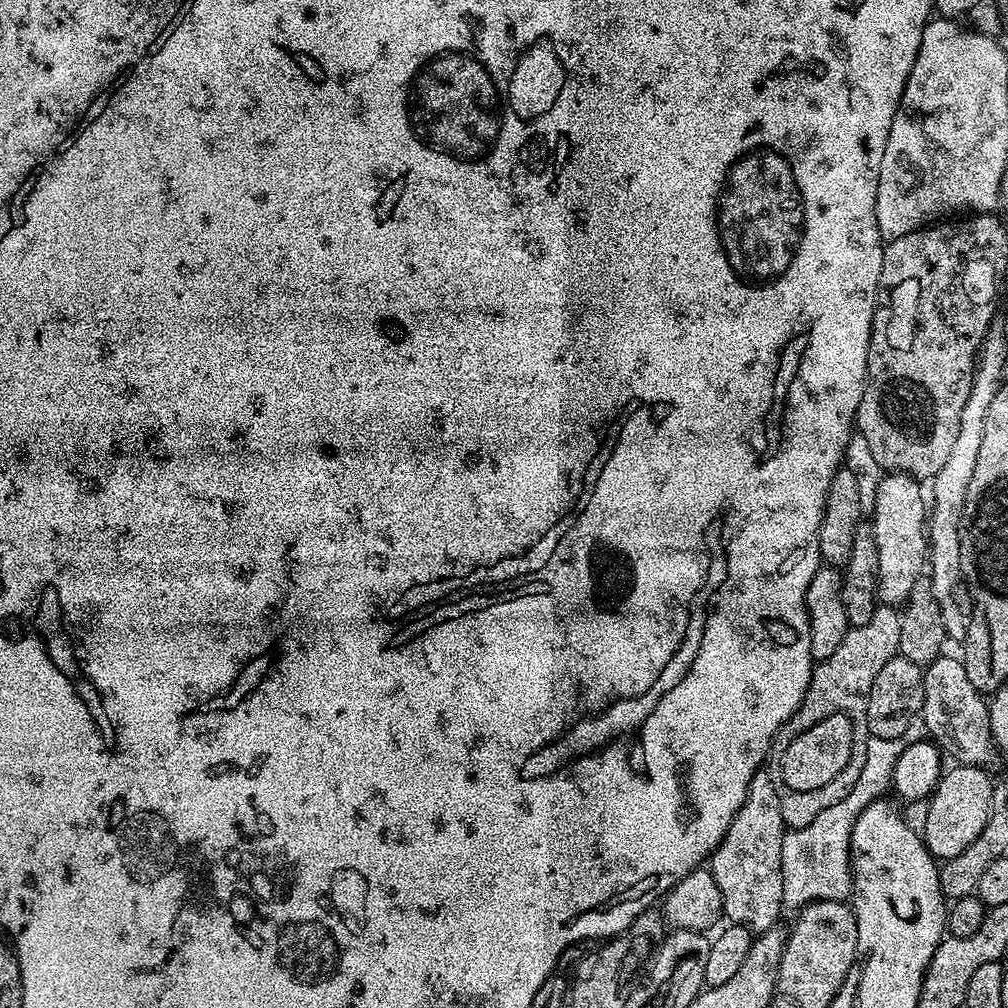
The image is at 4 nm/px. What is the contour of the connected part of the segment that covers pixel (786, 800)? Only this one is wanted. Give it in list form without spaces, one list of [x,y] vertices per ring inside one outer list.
[[[878,606],[874,610],[874,618],[866,622],[866,626],[857,628],[849,627],[846,638],[842,638],[838,650],[830,654],[830,658],[819,661],[813,667],[810,686],[802,698],[796,713],[780,727],[776,739],[772,741],[771,758],[786,758],[786,744],[790,740],[796,740],[799,736],[807,736],[819,726],[823,720],[832,720],[837,716],[840,720],[848,720],[852,727],[850,731],[850,751],[848,757],[831,772],[829,777],[818,780],[818,786],[814,790],[792,790],[792,786],[774,784],[774,790],[778,790],[778,806],[782,806],[782,822],[785,829],[795,830],[802,826],[810,826],[822,810],[834,806],[834,802],[842,802],[846,794],[858,782],[862,774],[862,766],[866,766],[868,757],[868,699],[870,698],[870,686],[874,686],[874,678],[878,678],[878,670],[890,662],[900,651],[900,639],[902,638],[902,622],[900,612],[892,606]]]

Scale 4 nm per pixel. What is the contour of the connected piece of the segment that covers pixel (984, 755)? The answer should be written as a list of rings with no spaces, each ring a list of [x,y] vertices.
[[[941,654],[934,663],[925,667],[924,702],[920,718],[930,732],[929,737],[943,753],[949,753],[959,764],[985,767],[996,754],[987,701],[967,677],[963,661],[948,655]]]

